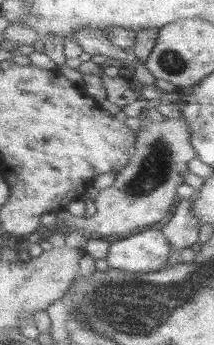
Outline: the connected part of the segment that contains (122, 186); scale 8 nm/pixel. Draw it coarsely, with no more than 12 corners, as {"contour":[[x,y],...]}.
{"contour":[[182,116],[140,127],[114,183],[64,213],[70,230],[114,241],[148,230],[176,202],[197,158]]}

